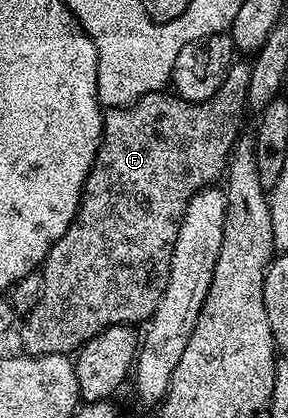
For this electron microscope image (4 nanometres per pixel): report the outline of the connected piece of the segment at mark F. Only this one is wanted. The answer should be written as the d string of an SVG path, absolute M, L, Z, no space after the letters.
M246 60L235 61L226 74L223 83L220 84L216 92L203 102L190 103L177 96L166 95L166 92L155 92L145 94L144 97L138 98L129 106L115 106L107 109L102 115L102 139L100 140L100 148L96 152L96 160L92 164L92 168L86 177L86 183L82 189L82 203L78 205L76 216L72 220L72 224L68 228L68 232L64 232L64 236L60 236L60 240L56 240L56 244L52 244L52 248L48 252L46 261L40 267L40 273L44 280L44 288L40 292L40 301L37 302L36 308L32 308L29 314L25 315L22 326L22 346L21 349L27 354L65 354L73 355L88 340L92 340L92 336L96 336L100 332L104 332L104 328L109 326L128 326L131 324L145 323L156 312L156 308L160 304L160 300L164 296L164 288L168 284L168 276L170 275L170 265L172 264L172 252L176 244L176 236L178 235L178 226L182 222L182 217L186 211L186 205L192 200L192 196L197 190L205 190L213 187L214 182L223 177L226 172L226 163L230 161L230 149L234 143L238 141L242 130L242 117L248 114L246 101L248 100L248 80L250 79L250 62Z

